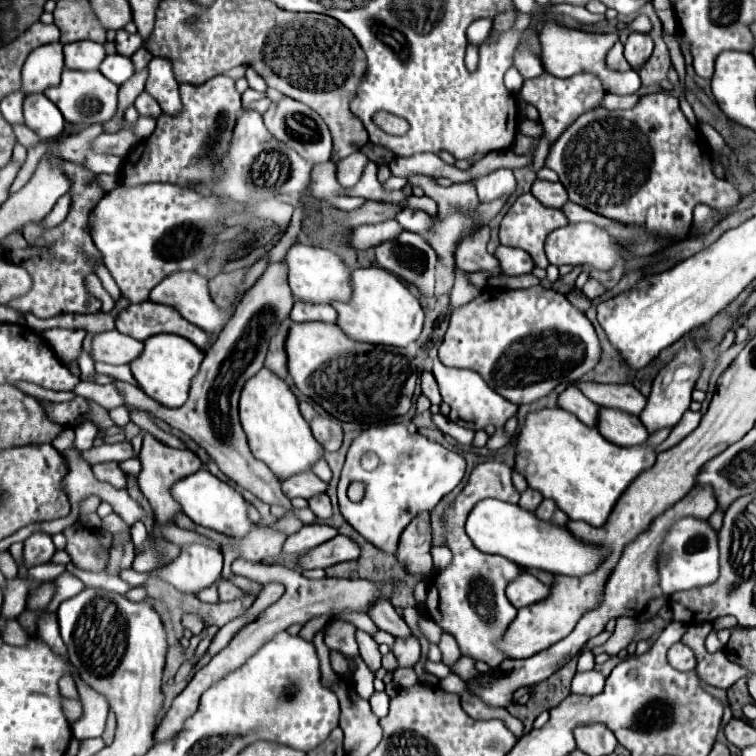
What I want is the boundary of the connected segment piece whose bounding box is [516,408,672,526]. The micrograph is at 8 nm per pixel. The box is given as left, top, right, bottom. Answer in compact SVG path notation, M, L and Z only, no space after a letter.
M562 408L538 410L526 416L526 424L520 430L518 450L516 450L516 470L526 476L530 488L542 492L544 498L552 498L558 504L558 508L568 514L570 520L584 520L590 526L602 526L606 524L614 504L624 494L624 490L630 486L630 482L636 480L640 472L654 466L654 460L656 460L654 446L660 444L671 430L672 428L662 428L654 432L646 446L622 448L622 446L608 442L596 428L582 424L576 416L572 416L570 412Z

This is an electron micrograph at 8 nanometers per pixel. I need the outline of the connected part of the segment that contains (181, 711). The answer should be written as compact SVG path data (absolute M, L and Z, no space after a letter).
M234 560L232 564L232 572L238 574L238 576L244 576L244 578L250 578L250 580L256 580L260 584L266 584L266 582L282 582L286 586L286 592L284 596L274 602L270 608L266 608L252 624L248 624L246 628L242 628L234 638L232 642L222 650L218 652L204 668L200 668L194 678L188 682L188 686L174 698L166 718L162 720L162 724L156 728L154 732L154 740L156 742L164 742L172 736L178 734L178 730L182 728L182 722L192 716L198 708L198 700L202 696L204 690L208 690L214 682L218 682L224 674L228 674L230 670L242 666L242 662L246 662L266 640L270 640L274 634L286 630L290 624L306 624L310 618L314 616L320 616L320 614L340 614L342 610L360 610L360 612L366 612L368 606L376 600L376 598L388 598L390 596L390 584L376 584L376 582L370 582L370 580L362 580L362 578L348 578L348 580L340 580L340 578L322 578L322 580L308 580L300 574L300 570L290 570L286 566L280 566L280 564L262 564L262 562L248 562L248 560Z

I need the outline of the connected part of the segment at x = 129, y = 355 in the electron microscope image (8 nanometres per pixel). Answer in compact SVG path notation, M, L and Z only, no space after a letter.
M118 330L102 332L94 338L92 358L106 364L130 364L144 352L144 344Z

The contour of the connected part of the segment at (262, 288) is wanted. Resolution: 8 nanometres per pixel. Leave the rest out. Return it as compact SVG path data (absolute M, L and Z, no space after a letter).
M284 260L274 262L266 268L266 272L260 276L260 280L242 296L234 316L224 326L224 330L218 334L212 348L206 352L200 372L192 380L190 398L180 408L166 408L166 406L158 404L156 400L152 400L150 396L146 396L138 386L114 382L124 392L128 406L148 410L154 416L168 422L172 428L182 430L192 440L196 440L202 448L206 448L206 452L220 466L220 470L230 480L234 480L238 486L250 490L256 498L260 498L262 502L266 502L270 506L276 504L276 506L286 508L284 516L278 518L270 526L272 530L278 530L286 536L298 532L302 528L302 520L294 514L294 506L292 506L290 498L286 498L286 494L282 494L280 480L270 472L270 468L266 468L266 464L262 464L260 460L256 460L250 454L250 448L246 444L246 434L244 434L240 420L238 420L238 398L240 398L240 392L242 392L246 380L250 380L264 366L268 342L278 332L284 318L288 318L292 304L294 304L294 296L288 286L286 262Z

